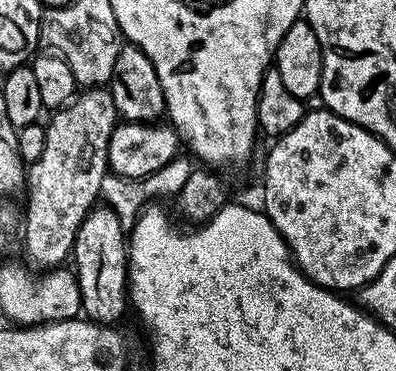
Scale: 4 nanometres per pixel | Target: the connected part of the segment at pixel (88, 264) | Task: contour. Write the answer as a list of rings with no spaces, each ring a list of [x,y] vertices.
[[[94,207],[85,216],[76,232],[71,265],[77,271],[75,283],[81,295],[81,312],[94,324],[113,326],[127,312],[127,285],[129,283],[129,250],[127,234],[118,216],[109,208]]]

